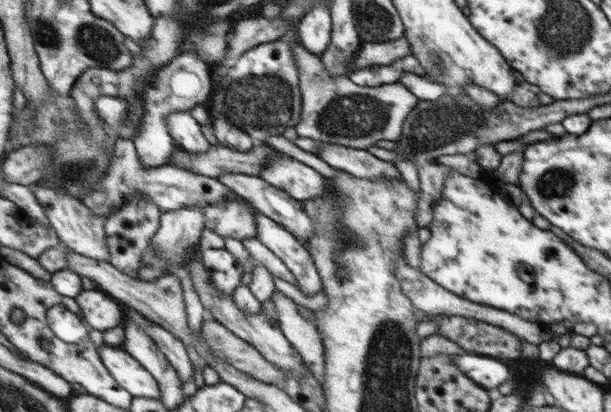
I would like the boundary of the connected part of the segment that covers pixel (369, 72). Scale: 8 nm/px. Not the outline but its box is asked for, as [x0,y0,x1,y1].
[348,55,425,87]

